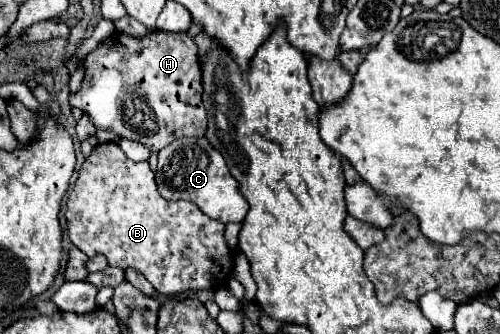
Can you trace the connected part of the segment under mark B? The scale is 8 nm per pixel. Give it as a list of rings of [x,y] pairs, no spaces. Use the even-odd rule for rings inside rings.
[[[118,143],[96,145],[92,155],[84,161],[74,191],[68,197],[68,235],[70,241],[88,257],[102,253],[108,257],[108,265],[138,269],[158,293],[174,295],[188,289],[214,289],[228,281],[232,275],[234,255],[224,241],[224,223],[218,223],[204,215],[190,201],[170,203],[158,193],[154,173],[148,163],[136,163],[126,157]]]

